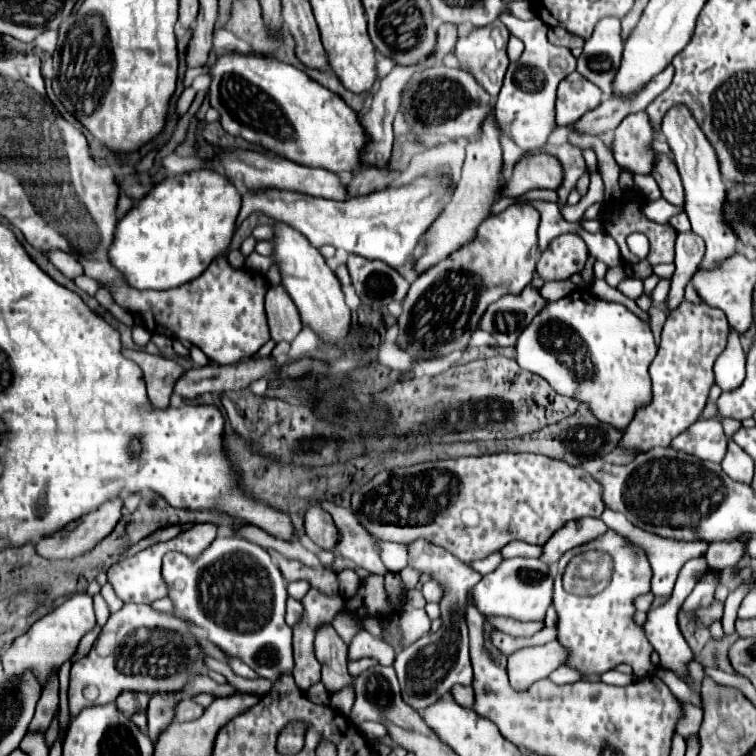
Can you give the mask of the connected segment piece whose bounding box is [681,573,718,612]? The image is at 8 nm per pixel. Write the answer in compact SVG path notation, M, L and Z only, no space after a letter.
M707 573L704 579L701 579L694 587L691 594L687 597L683 603L682 611L693 611L700 606L708 606L714 599L714 594L718 586L716 581L716 575Z

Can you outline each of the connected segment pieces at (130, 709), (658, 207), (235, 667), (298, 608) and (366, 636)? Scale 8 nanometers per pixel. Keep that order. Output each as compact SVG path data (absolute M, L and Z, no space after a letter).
M124 691L118 695L116 705L120 705L120 709L124 709L128 715L136 713L136 711L144 711L148 705L148 693L146 691Z
M658 199L658 201L646 201L642 205L642 213L650 217L650 221L658 221L658 223L668 223L668 219L676 213L680 213L682 209L676 209L674 205L670 205L668 201L664 199Z
M228 657L226 663L228 663L230 669L232 669L236 675L240 675L240 677L246 677L246 679L256 679L256 677L258 677L256 671L250 669L250 667L248 667L244 661L240 661L238 657Z
M290 597L290 599L288 599L288 609L286 609L286 623L288 623L290 627L296 627L296 625L302 621L302 617L304 617L304 607L302 607L302 603Z
M362 629L358 635L354 635L354 639L348 645L348 659L358 661L366 655L376 657L382 665L392 665L392 661L396 657L396 653L390 645L382 643L378 637L374 637L366 629Z

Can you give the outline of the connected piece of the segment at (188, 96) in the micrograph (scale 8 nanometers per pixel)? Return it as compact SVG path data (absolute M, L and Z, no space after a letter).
M190 86L186 88L183 93L177 98L176 109L179 117L181 117L188 111L192 101L195 98L196 93L196 90L192 86Z

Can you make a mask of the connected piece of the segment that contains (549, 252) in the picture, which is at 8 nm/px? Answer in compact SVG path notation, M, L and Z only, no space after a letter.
M564 233L550 241L546 251L540 255L536 273L544 281L570 279L574 273L584 269L588 247L578 233Z

